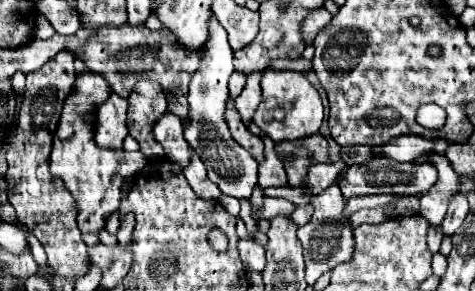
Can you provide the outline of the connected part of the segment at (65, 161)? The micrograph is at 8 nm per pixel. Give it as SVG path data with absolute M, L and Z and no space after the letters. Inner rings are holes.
M77 64L77 80L73 84L73 92L67 96L59 126L53 138L51 150L51 174L61 178L65 188L77 200L77 224L81 234L99 234L105 228L105 220L119 208L121 188L127 178L139 176L147 158L141 152L125 152L125 150L109 150L99 148L93 140L93 122L95 122L95 106L101 104L109 96L109 84L97 72L87 72L81 64Z

